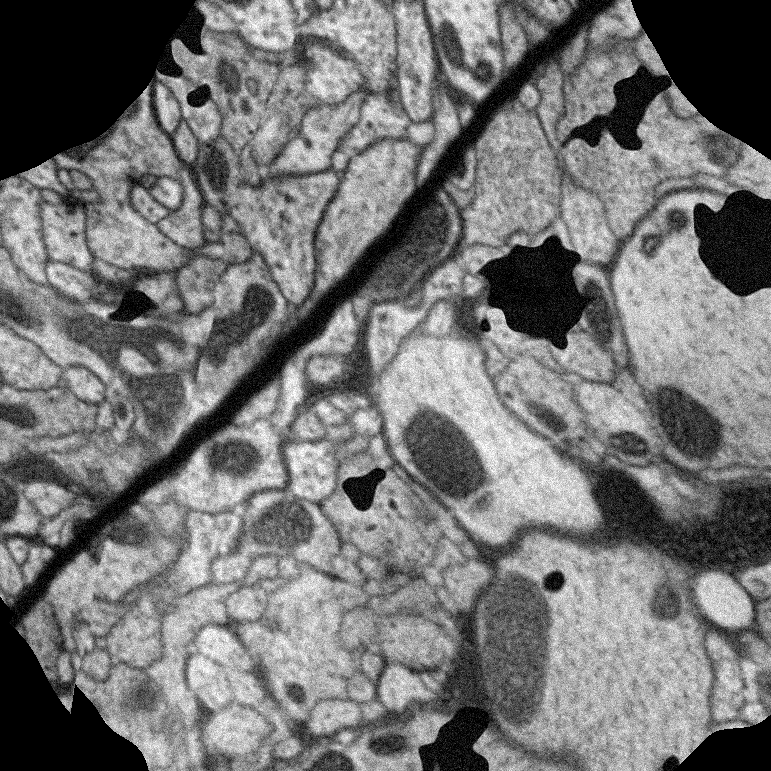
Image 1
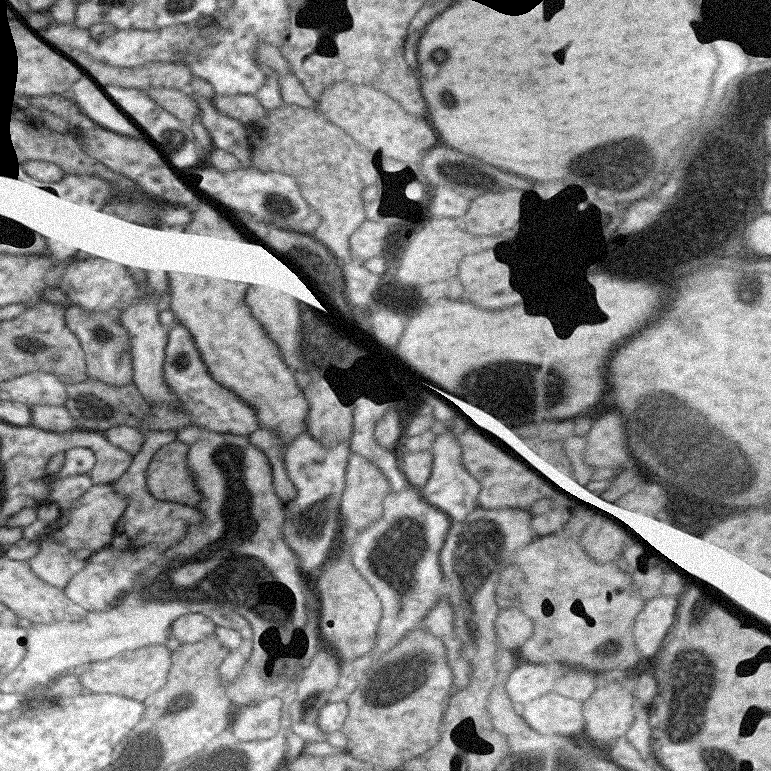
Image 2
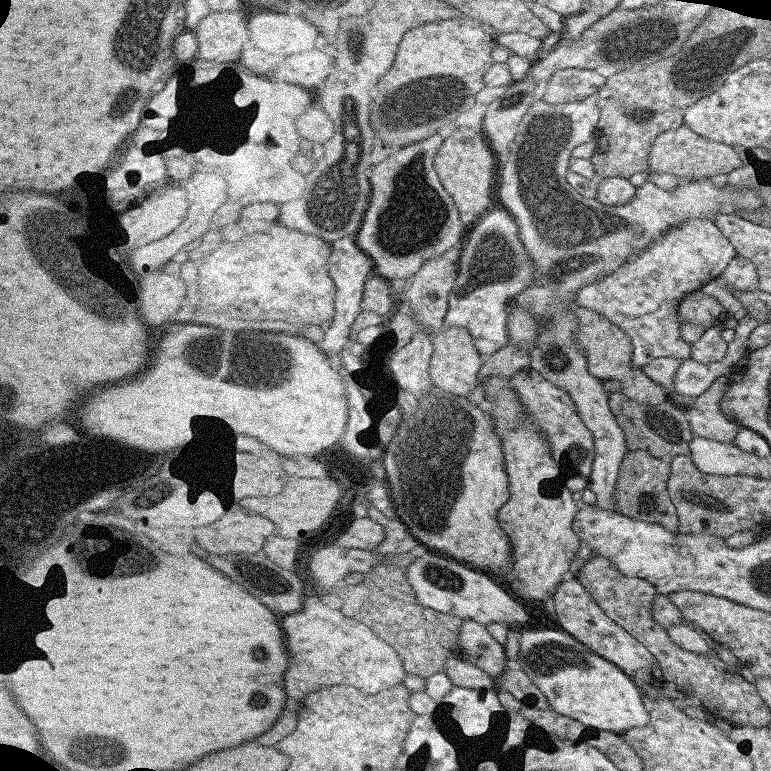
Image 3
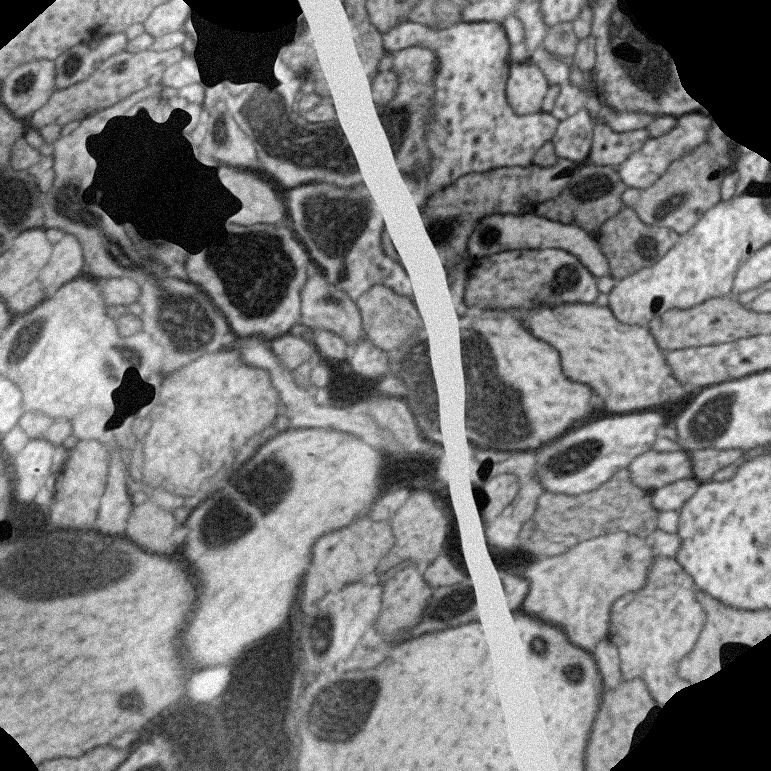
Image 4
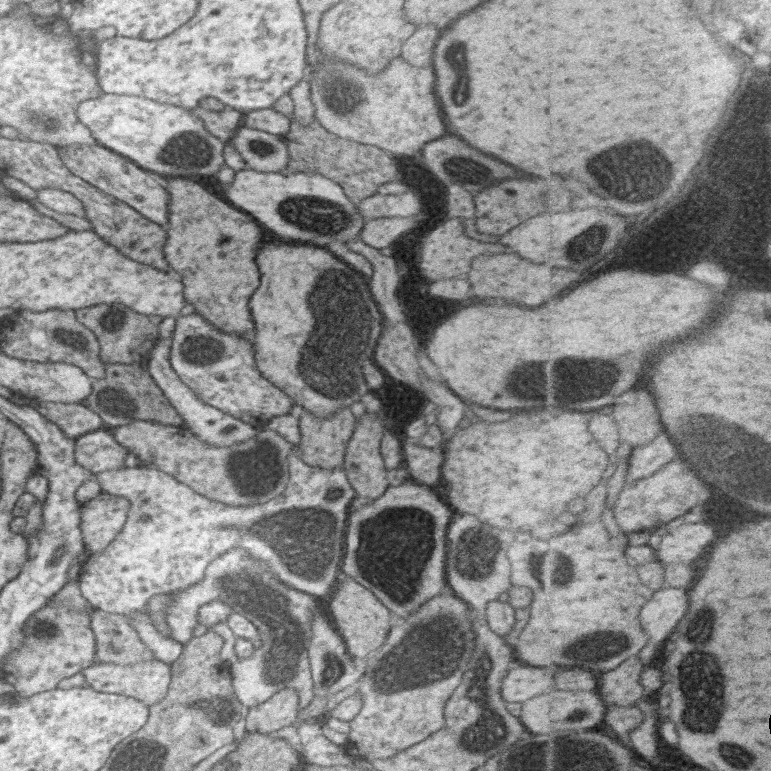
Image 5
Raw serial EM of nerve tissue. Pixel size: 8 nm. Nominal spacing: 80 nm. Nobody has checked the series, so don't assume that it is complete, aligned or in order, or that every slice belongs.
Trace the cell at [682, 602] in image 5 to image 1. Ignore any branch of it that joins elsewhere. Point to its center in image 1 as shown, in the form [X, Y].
[329, 718]

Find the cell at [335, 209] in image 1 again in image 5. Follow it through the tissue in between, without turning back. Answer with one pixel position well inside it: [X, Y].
[213, 246]

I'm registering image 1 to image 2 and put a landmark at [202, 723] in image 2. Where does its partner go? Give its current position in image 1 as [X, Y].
[17, 450]

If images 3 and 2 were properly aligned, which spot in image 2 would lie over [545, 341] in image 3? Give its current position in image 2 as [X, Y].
[241, 462]

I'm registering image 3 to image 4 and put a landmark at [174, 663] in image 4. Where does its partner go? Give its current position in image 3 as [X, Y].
[52, 395]

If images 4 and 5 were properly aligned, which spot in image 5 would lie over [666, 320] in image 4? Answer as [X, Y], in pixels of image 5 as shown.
[144, 254]

